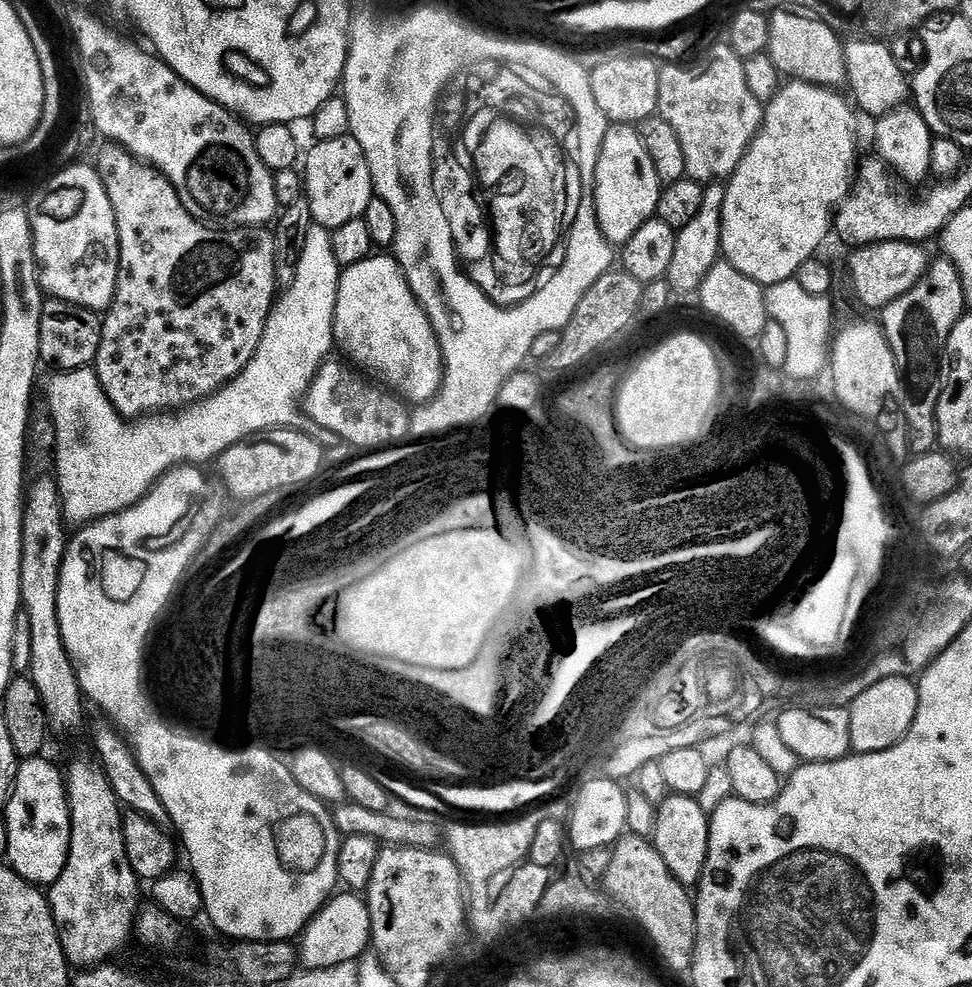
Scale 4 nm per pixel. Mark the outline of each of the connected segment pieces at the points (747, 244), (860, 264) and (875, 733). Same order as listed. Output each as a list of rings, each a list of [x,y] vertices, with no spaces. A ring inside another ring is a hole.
[[[785,83],[780,93],[765,107],[760,131],[727,181],[724,209],[720,212],[722,256],[734,266],[734,270],[742,270],[746,278],[754,278],[754,282],[762,286],[793,279],[800,267],[819,253],[816,251],[823,246],[828,228],[830,232],[833,227],[834,213],[853,191],[854,177],[858,172],[858,112],[838,93],[831,88],[822,88],[819,84]]]
[[[891,240],[855,249],[848,272],[852,275],[852,288],[857,298],[866,307],[881,310],[907,294],[929,269],[930,258],[922,249],[920,244],[910,244],[907,240]]]
[[[886,676],[858,696],[848,708],[849,738],[857,753],[884,752],[899,744],[918,714],[919,687],[907,676]]]

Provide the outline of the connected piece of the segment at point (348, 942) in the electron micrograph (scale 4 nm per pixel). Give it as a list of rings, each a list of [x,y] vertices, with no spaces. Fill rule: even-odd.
[[[341,893],[337,897],[335,895],[332,899],[329,899],[328,903],[316,913],[312,920],[309,921],[308,927],[301,933],[300,942],[302,942],[302,946],[300,950],[298,948],[298,956],[300,952],[303,964],[301,967],[305,971],[328,969],[346,961],[357,961],[364,956],[371,945],[372,923],[370,922],[367,901],[357,893]]]

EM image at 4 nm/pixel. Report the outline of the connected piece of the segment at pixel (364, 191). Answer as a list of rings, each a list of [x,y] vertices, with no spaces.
[[[351,134],[340,135],[335,140],[322,140],[313,145],[308,165],[302,169],[302,179],[306,185],[306,206],[308,204],[312,211],[311,219],[329,230],[361,219],[374,198],[370,166],[362,146]]]

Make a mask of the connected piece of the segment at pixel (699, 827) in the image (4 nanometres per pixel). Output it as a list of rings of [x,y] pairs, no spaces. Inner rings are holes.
[[[668,794],[656,809],[656,849],[677,882],[685,886],[701,883],[710,860],[710,816],[707,811],[704,813],[700,802],[695,796]]]

